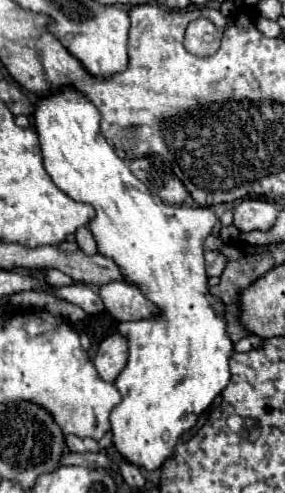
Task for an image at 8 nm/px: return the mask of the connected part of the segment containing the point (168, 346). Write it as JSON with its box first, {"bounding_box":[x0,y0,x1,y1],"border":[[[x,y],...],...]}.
{"bounding_box":[33,85,233,471],"border":[[[61,85],[53,93],[39,97],[35,103],[33,125],[39,137],[43,165],[53,183],[71,199],[95,207],[97,215],[89,225],[99,253],[117,261],[125,273],[125,279],[137,285],[143,295],[163,311],[155,319],[119,323],[119,331],[129,339],[129,361],[115,381],[123,401],[111,411],[109,417],[113,445],[119,455],[125,457],[125,461],[133,461],[137,467],[153,471],[163,465],[163,461],[173,453],[181,433],[197,423],[199,415],[213,403],[231,379],[229,357],[233,353],[233,341],[225,331],[227,325],[223,303],[209,293],[203,259],[203,241],[217,223],[217,215],[211,207],[193,209],[163,203],[129,171],[123,159],[117,157],[113,147],[101,135],[99,121],[101,113],[97,107],[73,85]]]}

